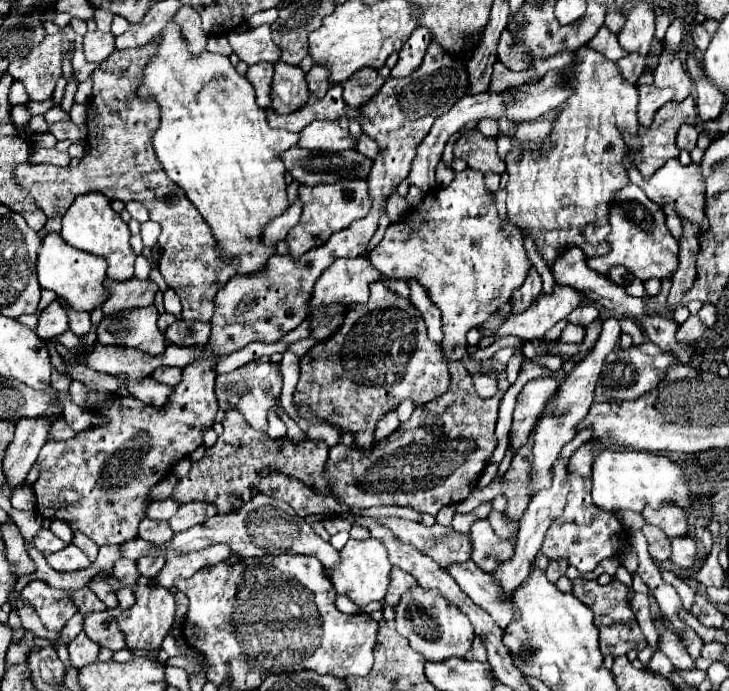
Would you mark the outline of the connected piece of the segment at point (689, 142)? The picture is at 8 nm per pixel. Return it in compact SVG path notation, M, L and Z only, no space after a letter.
M683 123L679 133L677 133L677 149L685 149L685 151L691 151L695 147L695 141L699 137L699 129L693 127L693 125L687 125Z

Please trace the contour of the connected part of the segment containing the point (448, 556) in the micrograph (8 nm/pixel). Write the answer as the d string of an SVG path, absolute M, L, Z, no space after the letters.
M395 517L379 519L379 523L391 529L399 541L417 547L421 553L435 559L441 567L453 561L467 561L471 557L467 535L461 535L451 527L441 527L437 523L433 527L425 527L421 523Z

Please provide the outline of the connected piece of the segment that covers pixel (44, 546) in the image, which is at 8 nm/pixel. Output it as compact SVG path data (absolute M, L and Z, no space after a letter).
M41 529L35 537L35 547L43 553L45 551L51 553L51 551L61 551L63 547L67 547L67 543L63 539L59 539L51 529Z

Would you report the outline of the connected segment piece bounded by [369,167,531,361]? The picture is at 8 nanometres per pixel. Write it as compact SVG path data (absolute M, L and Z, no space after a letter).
M469 167L455 173L451 185L429 191L417 207L389 225L381 243L369 253L369 261L389 279L417 277L427 289L443 315L447 361L457 361L467 353L467 331L479 327L499 305L507 303L531 267L521 233L509 221L499 219L493 193L485 187L485 175Z

